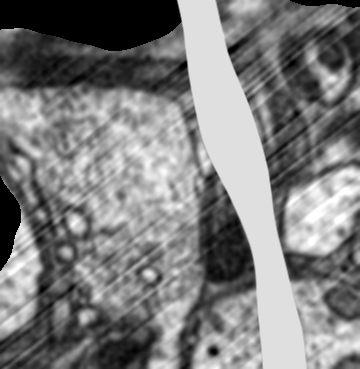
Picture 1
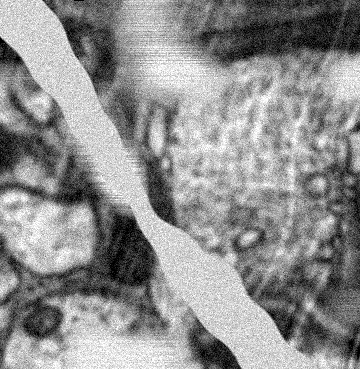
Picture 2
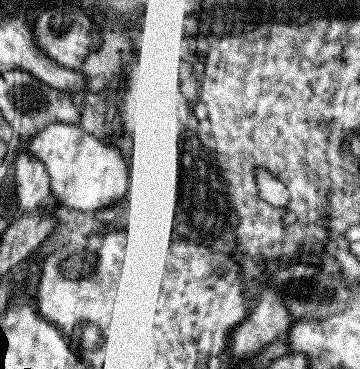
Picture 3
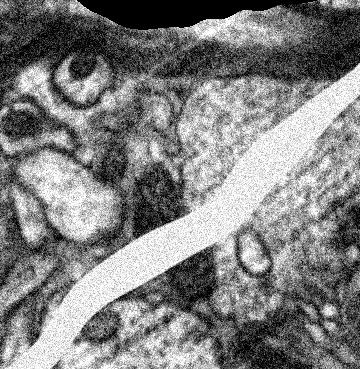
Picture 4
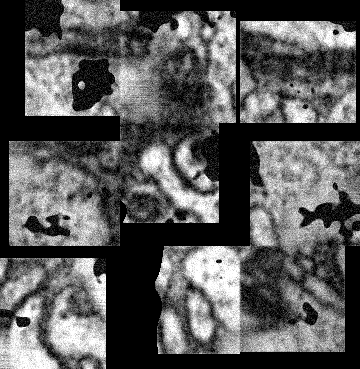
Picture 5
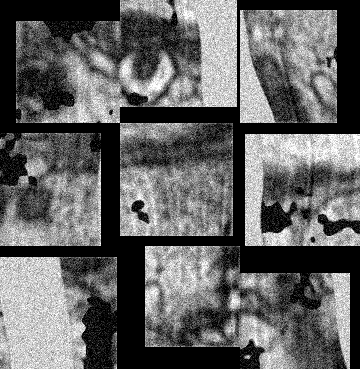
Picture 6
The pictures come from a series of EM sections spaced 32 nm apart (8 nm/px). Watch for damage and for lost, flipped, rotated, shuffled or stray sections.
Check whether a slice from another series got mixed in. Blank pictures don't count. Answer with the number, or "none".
none

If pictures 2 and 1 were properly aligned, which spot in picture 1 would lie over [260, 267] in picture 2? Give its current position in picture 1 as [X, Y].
[136, 304]

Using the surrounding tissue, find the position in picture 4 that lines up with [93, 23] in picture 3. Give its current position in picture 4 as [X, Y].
[113, 63]

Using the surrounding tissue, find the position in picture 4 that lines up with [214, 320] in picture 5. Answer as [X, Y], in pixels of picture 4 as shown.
[45, 226]

